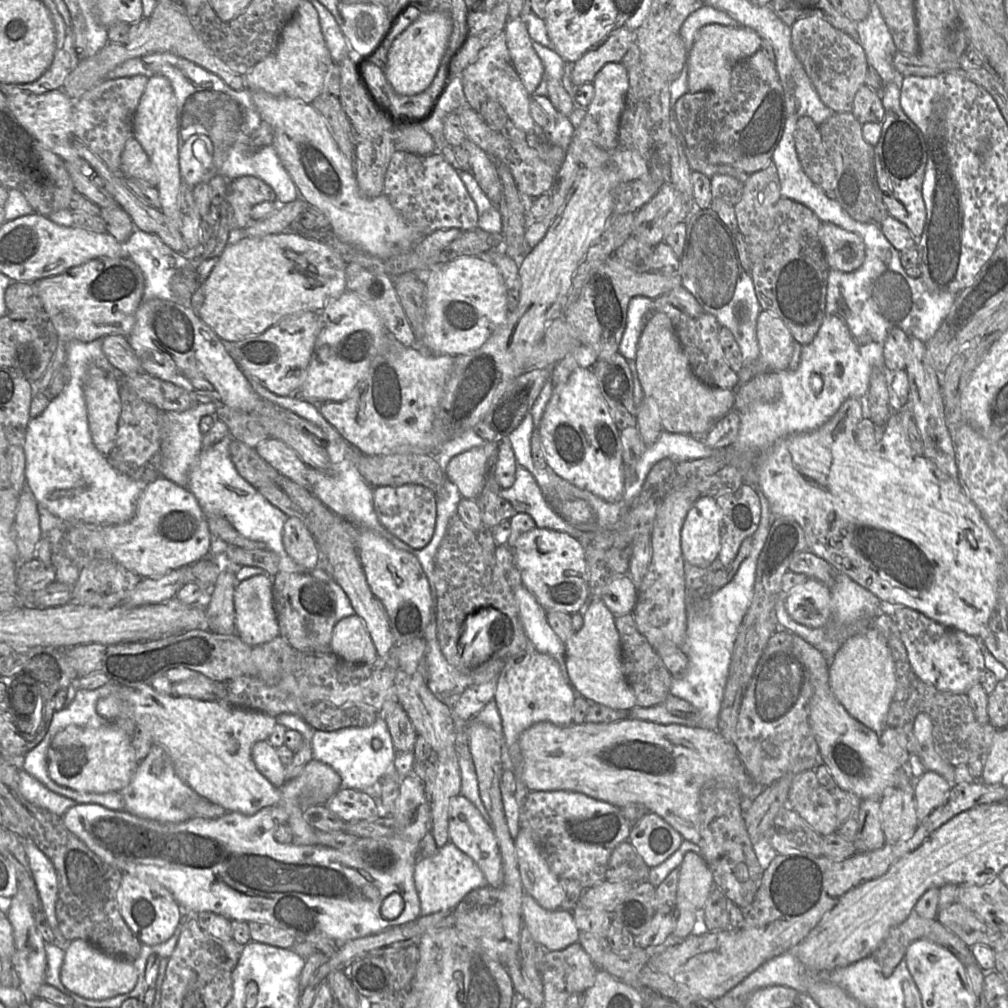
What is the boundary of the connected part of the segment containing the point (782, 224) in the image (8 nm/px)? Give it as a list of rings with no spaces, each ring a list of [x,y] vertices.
[[[774,163],[748,176],[744,181],[742,196],[733,208],[751,262],[750,276],[761,308],[780,318],[799,344],[812,342],[825,315],[830,269],[818,236],[823,222],[805,205],[781,196],[779,175]]]

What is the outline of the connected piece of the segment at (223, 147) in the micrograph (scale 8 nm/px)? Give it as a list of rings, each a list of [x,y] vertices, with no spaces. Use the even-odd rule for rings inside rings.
[[[169,52],[129,59],[110,71],[106,79],[135,75],[163,76],[171,83],[177,102],[179,167],[183,184],[195,186],[216,175],[230,181],[241,176],[254,176],[273,189],[280,205],[300,197],[273,145],[250,150],[251,135],[262,122],[251,91],[234,90],[217,75]]]

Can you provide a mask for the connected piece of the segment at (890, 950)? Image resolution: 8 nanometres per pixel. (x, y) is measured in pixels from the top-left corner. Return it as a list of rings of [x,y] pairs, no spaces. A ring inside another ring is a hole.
[[[913,911],[902,923],[890,929],[884,941],[871,954],[871,957],[879,963],[884,976],[888,977],[893,973],[896,966],[904,958],[909,945],[914,941],[921,939],[929,940],[949,949],[964,965],[976,964],[970,947],[966,946],[961,939],[944,927],[937,919],[926,919],[920,917],[915,911]]]

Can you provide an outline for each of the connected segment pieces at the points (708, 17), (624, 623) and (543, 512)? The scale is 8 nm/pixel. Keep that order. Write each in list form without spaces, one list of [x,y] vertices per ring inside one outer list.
[[[707,4],[690,14],[681,27],[681,37],[687,53],[691,50],[697,31],[708,24],[736,27],[738,22],[727,13]]]
[[[632,613],[615,616],[615,626],[620,637],[623,673],[635,695],[636,707],[662,704],[669,694],[672,681],[672,676],[662,659],[638,630]]]
[[[520,465],[516,468],[513,485],[503,488],[499,494],[518,512],[529,514],[538,528],[566,532],[580,542],[581,538],[588,533],[568,523],[544,495],[531,472]]]

